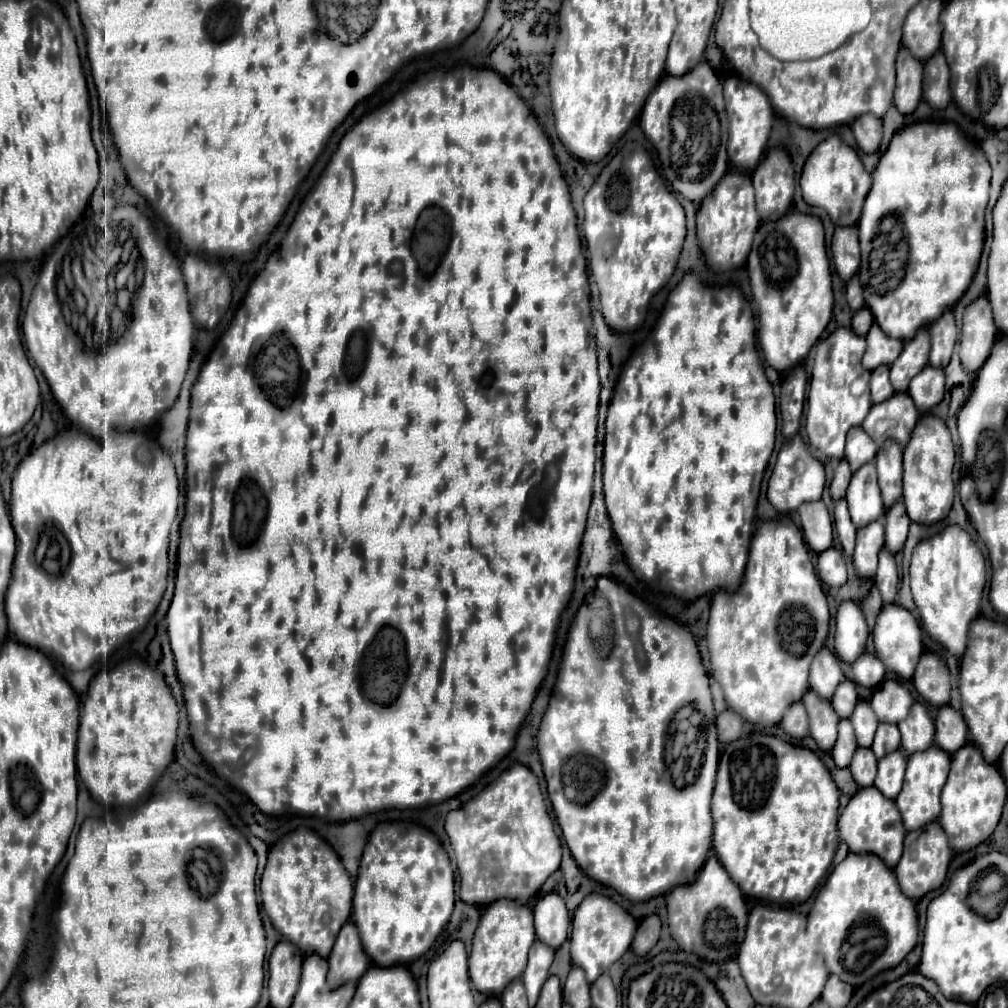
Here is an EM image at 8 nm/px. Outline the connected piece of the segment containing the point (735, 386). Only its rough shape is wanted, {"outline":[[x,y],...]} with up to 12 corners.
{"outline":[[685,272],[613,390],[639,580],[747,564],[775,396],[737,286]]}

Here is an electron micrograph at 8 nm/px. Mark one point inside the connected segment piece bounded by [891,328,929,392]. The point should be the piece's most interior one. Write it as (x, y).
(915, 354)

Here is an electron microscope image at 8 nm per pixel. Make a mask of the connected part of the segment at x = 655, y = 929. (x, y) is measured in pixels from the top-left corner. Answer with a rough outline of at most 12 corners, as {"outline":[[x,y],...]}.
{"outline":[[651,914],[639,922],[633,952],[643,956],[659,940],[661,920]]}

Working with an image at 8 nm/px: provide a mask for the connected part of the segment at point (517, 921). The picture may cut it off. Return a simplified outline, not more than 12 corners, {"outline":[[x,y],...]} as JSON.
{"outline":[[531,908],[481,910],[469,954],[475,988],[499,998],[535,942]]}

